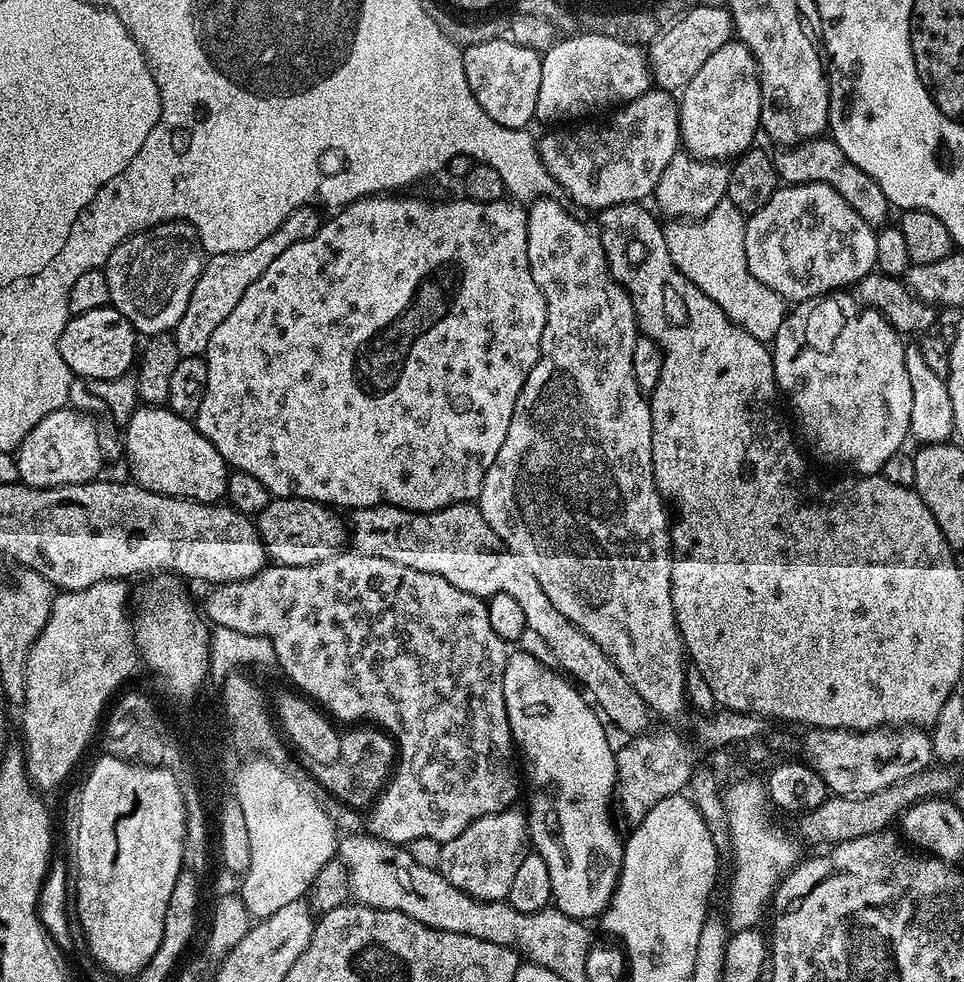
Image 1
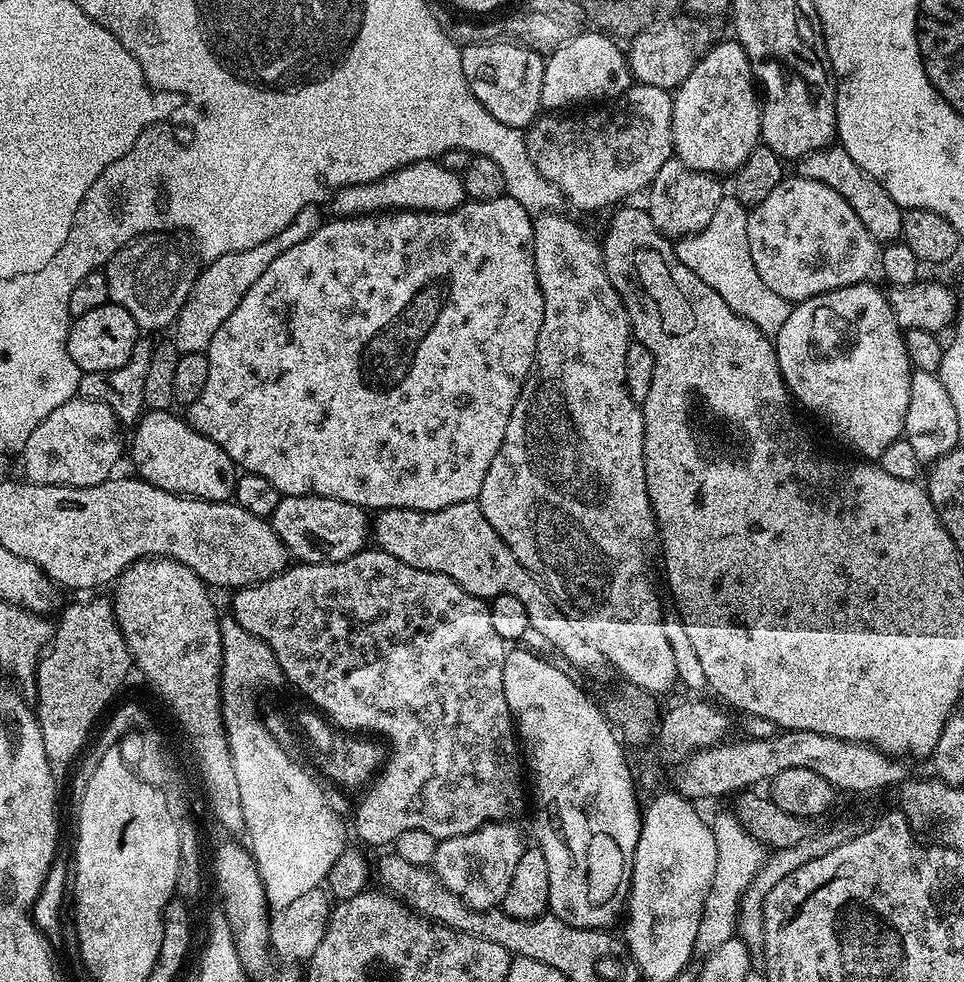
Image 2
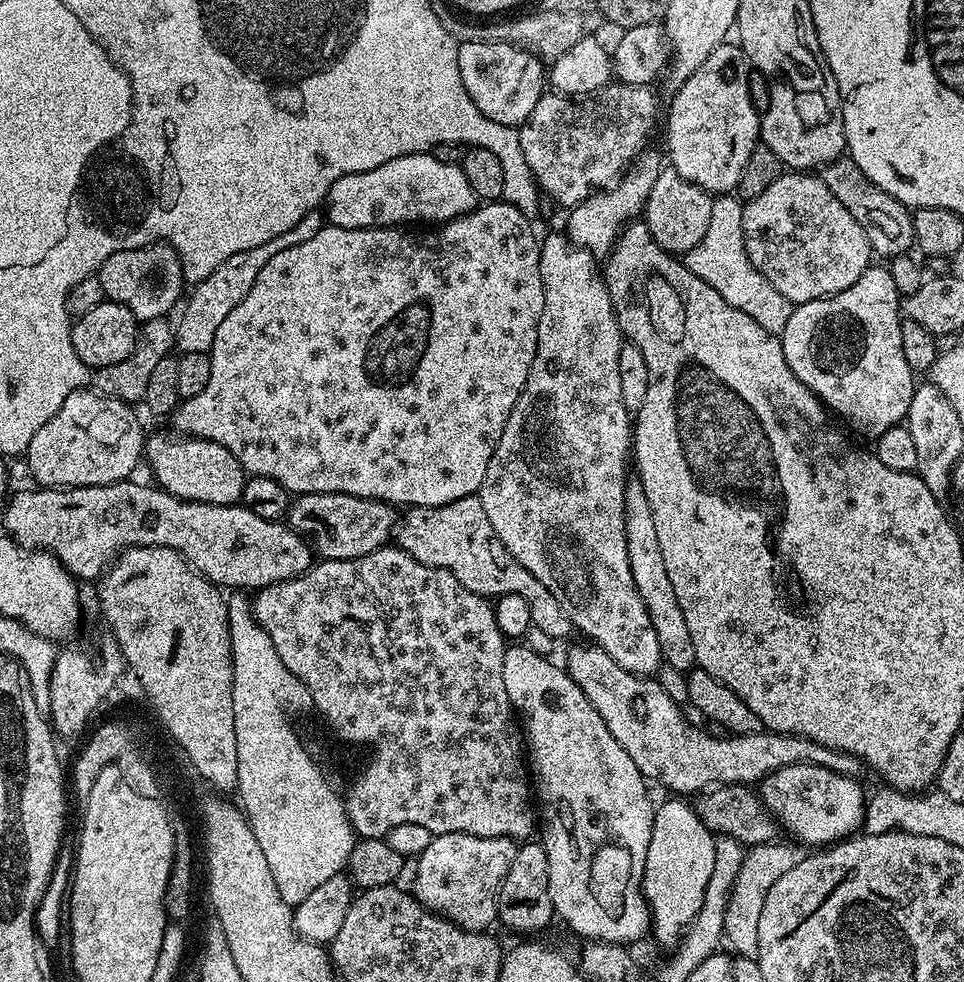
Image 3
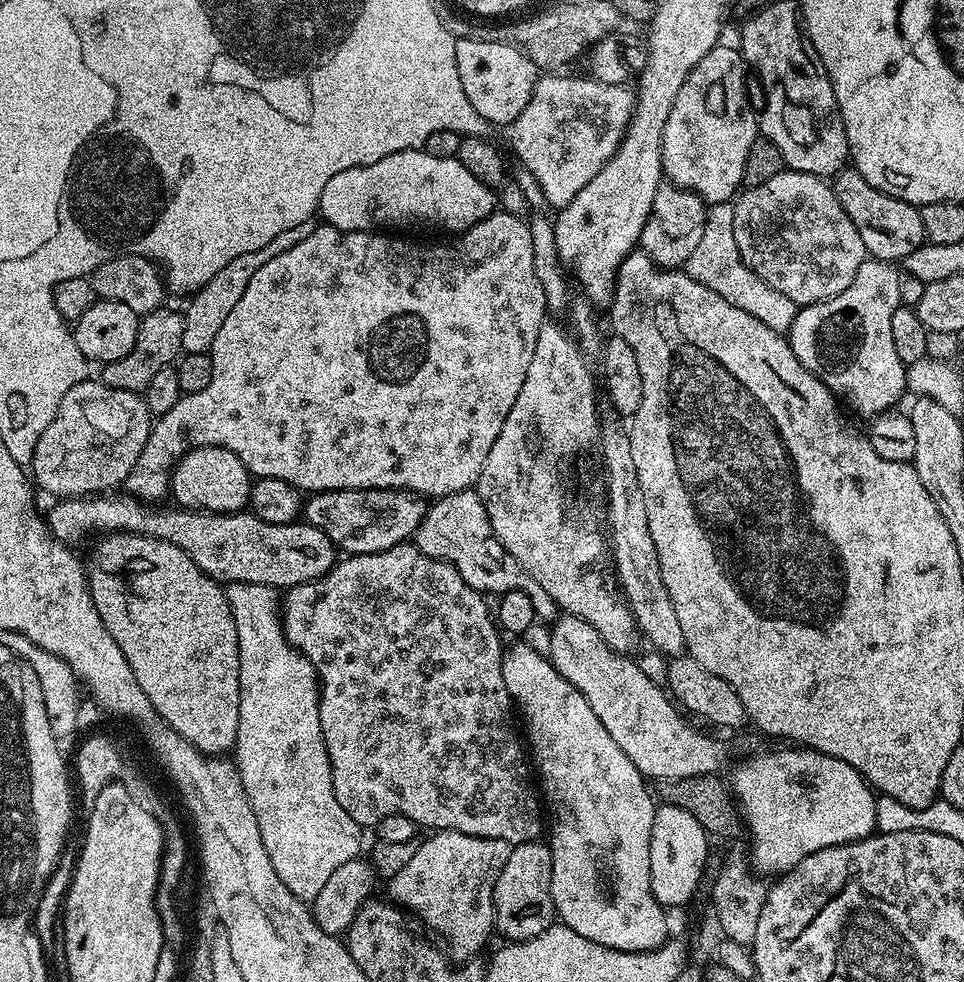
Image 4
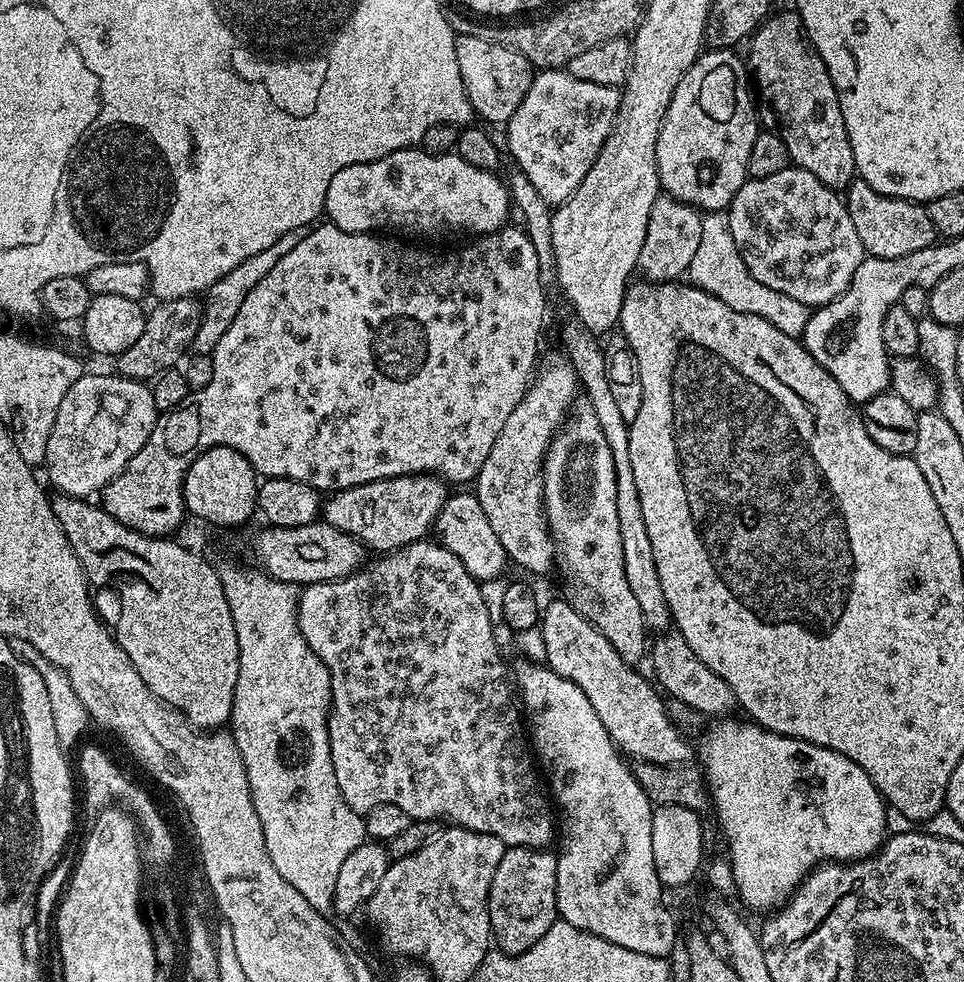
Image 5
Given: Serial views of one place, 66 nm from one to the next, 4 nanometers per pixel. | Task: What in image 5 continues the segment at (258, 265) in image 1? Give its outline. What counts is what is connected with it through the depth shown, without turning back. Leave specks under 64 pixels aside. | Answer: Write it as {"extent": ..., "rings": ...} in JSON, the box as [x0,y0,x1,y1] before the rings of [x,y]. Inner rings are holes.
{"extent":[191,228,308,354],"rings":[[[299,228],[282,234],[282,238],[278,238],[278,242],[274,242],[274,246],[270,246],[270,250],[262,250],[262,254],[250,254],[250,258],[246,258],[246,262],[238,262],[238,266],[234,266],[234,270],[230,270],[230,274],[218,278],[218,282],[214,282],[214,286],[208,288],[202,300],[198,332],[192,339],[191,351],[193,353],[211,354],[216,349],[218,338],[222,338],[222,334],[226,334],[226,330],[230,330],[230,326],[234,322],[234,314],[238,314],[246,294],[250,294],[250,290],[254,290],[254,286],[258,286],[258,282],[262,282],[262,278],[266,278],[266,273],[277,264],[278,258],[290,254],[290,250],[294,250],[294,246],[298,246],[298,242],[302,242],[302,238],[306,238],[308,231],[308,228]]]}

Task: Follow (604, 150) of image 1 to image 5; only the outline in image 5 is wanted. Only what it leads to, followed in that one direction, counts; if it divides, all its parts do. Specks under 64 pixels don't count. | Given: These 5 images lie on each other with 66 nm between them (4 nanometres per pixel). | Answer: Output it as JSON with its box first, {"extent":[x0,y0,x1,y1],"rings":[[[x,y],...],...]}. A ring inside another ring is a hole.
{"extent":[506,68,620,206],"rings":[[[545,68],[533,75],[530,90],[526,90],[526,98],[522,98],[522,106],[518,106],[518,110],[514,110],[508,119],[506,152],[516,159],[513,160],[515,167],[523,170],[534,185],[534,190],[538,190],[538,194],[542,194],[550,206],[565,204],[570,194],[578,190],[582,178],[586,178],[586,170],[594,166],[594,158],[598,158],[606,138],[616,125],[620,94],[620,88],[582,82],[582,78],[574,78],[567,70],[559,68]]]}

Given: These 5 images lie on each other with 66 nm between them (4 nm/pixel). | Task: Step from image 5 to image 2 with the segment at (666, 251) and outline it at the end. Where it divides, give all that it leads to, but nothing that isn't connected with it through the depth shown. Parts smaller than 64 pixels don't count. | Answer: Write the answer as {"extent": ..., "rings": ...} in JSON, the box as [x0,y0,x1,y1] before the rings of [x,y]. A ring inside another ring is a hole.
{"extent":[646,158,726,238],"rings":[[[670,158],[654,174],[654,182],[647,188],[646,207],[654,226],[660,233],[669,238],[692,236],[698,230],[710,226],[718,202],[726,195],[726,188],[719,184],[717,177],[710,172],[699,172],[686,166],[681,160]]]}

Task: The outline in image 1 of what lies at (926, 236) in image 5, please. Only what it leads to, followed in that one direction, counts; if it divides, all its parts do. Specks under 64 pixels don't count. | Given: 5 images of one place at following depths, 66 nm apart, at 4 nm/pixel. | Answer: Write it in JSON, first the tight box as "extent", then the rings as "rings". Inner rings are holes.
{"extent":[774,138,890,229],"rings":[[[831,138],[804,140],[800,144],[781,147],[774,159],[777,177],[784,184],[825,184],[838,190],[838,194],[850,202],[854,214],[858,214],[858,218],[865,220],[871,228],[879,229],[889,223],[890,205],[886,194],[882,194],[882,186],[878,186],[878,182],[874,182],[866,170],[858,170],[858,166],[854,166],[854,162],[842,154],[840,147]]]}

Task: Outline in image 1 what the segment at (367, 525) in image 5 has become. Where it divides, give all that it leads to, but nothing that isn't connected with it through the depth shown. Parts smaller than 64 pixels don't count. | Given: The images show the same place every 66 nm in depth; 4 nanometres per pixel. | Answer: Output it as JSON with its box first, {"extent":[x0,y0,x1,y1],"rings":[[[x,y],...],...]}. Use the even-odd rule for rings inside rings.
{"extent":[254,496,350,566],"rings":[[[282,496],[269,499],[260,515],[255,517],[254,523],[260,531],[264,549],[272,564],[310,566],[345,551],[350,532],[345,521],[344,524],[340,521],[340,516],[337,509],[327,504],[319,504],[306,498]]]}

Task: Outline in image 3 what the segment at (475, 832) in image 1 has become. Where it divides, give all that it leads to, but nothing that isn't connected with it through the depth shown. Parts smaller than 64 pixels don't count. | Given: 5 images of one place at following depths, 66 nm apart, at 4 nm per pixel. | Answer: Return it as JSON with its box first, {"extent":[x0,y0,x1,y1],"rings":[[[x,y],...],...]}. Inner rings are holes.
{"extent":[410,832,517,932],"rings":[[[451,832],[450,834],[442,834],[441,836],[433,835],[430,846],[426,846],[426,850],[422,850],[422,854],[415,861],[416,877],[412,880],[410,891],[415,896],[419,904],[423,904],[429,912],[435,912],[444,917],[445,920],[456,924],[459,928],[464,928],[467,932],[482,932],[491,929],[491,924],[494,925],[498,920],[498,901],[500,898],[500,887],[506,878],[506,870],[510,870],[510,862],[514,862],[516,857],[517,841],[510,840],[506,836],[495,836],[494,838],[482,838],[481,836],[471,836],[470,834],[462,834],[461,832]]]}

